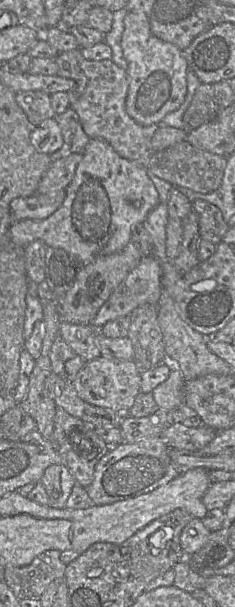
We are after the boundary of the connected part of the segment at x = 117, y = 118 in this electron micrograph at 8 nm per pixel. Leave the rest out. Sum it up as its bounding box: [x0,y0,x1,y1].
[54,48,159,169]

